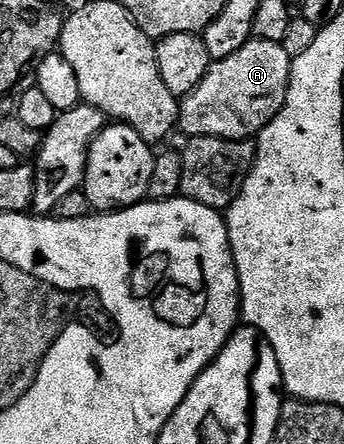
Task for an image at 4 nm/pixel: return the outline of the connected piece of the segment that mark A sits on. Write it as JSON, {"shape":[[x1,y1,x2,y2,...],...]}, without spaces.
{"shape":[[251,38,247,44,240,46,240,50,236,50,236,54,223,60,213,61,208,74,204,74,200,86,196,86,196,90,189,92,179,103,177,131,179,133,182,131,183,137,186,138,215,136,225,140,248,140,257,137,258,133,264,130,264,126,268,126,284,106,290,89,291,63,292,58,284,50,282,43]]}

